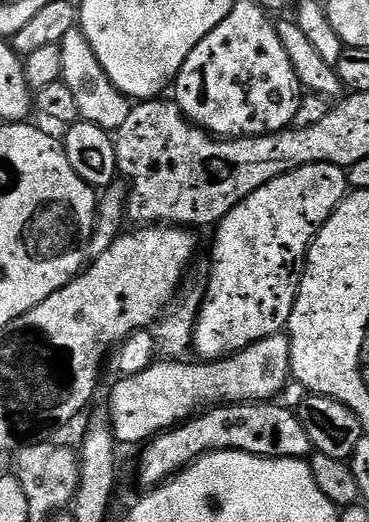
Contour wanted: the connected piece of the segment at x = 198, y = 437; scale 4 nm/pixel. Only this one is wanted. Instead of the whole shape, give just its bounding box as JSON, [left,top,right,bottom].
[140,401,313,487]

